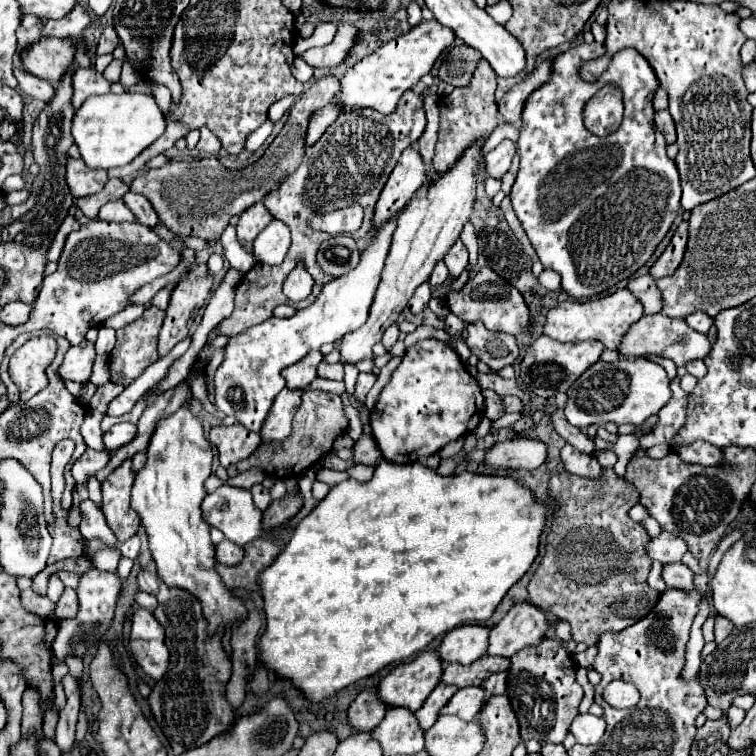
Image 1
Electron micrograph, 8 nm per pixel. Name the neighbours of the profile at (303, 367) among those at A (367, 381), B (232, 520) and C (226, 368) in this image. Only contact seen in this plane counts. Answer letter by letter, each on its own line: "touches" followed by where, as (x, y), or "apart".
A: apart
B: apart
C: touches (293, 363)

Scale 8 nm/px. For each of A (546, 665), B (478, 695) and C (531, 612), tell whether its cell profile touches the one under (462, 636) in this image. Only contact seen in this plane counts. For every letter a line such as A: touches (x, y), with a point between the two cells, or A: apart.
A: apart
B: apart
C: touches (488, 641)

